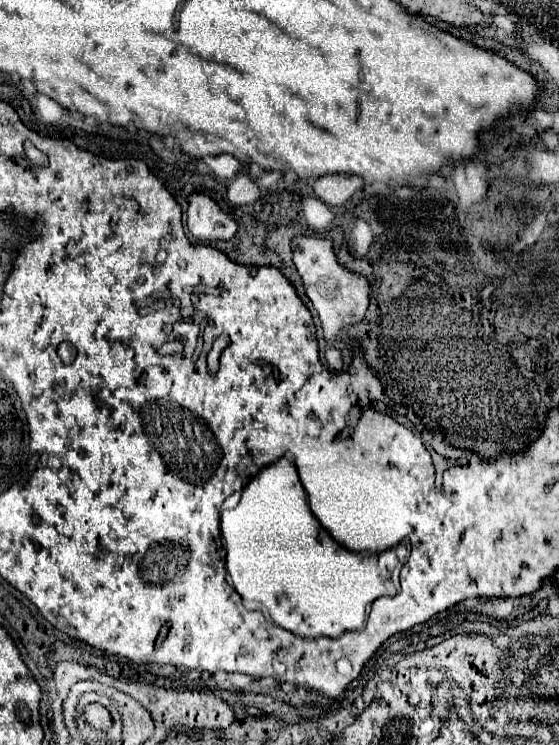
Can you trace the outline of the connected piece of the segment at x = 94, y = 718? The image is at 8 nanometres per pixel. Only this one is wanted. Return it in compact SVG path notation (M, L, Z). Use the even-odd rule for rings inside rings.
M89 703L83 709L83 717L85 717L85 723L91 725L93 729L111 729L111 725L113 725L111 713L99 703Z

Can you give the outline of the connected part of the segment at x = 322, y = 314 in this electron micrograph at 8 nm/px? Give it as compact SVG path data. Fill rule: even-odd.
M295 237L293 239L293 263L303 277L303 287L307 297L311 299L315 311L319 313L321 327L325 333L325 359L331 371L343 371L343 355L337 349L337 339L353 325L361 323L367 307L369 307L369 283L365 277L351 273L349 269L343 269L333 253L333 243L327 239L317 237Z

